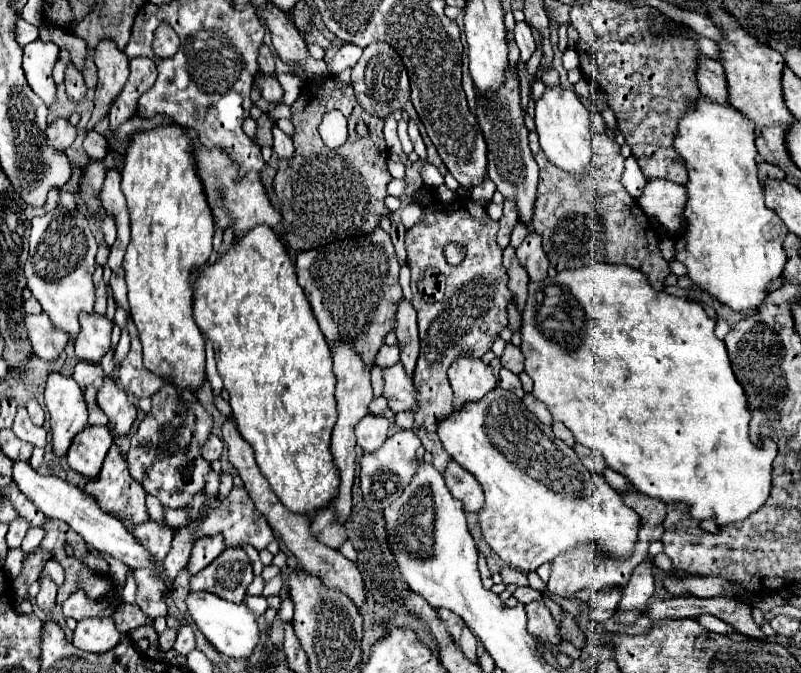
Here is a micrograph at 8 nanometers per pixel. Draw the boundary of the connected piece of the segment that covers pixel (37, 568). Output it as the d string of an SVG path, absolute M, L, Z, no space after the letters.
M36 547L34 553L28 553L22 561L22 571L20 575L14 579L14 591L18 597L26 599L28 597L28 585L34 583L42 571L42 567L52 559L52 553L50 551L44 551L40 547Z

